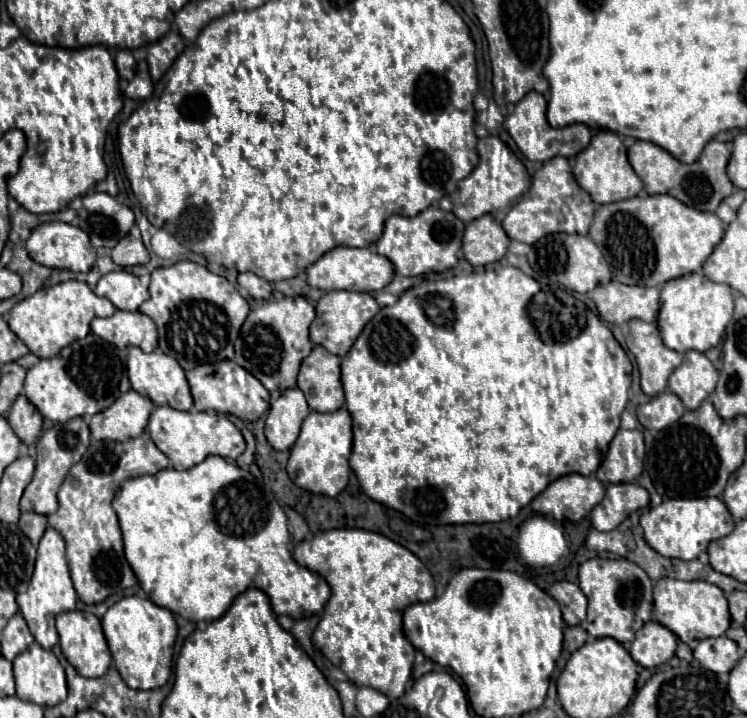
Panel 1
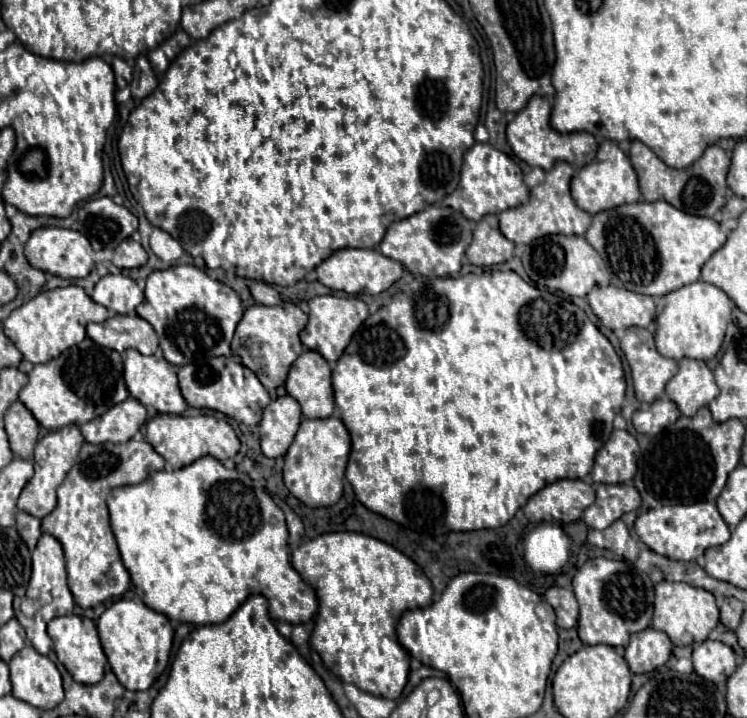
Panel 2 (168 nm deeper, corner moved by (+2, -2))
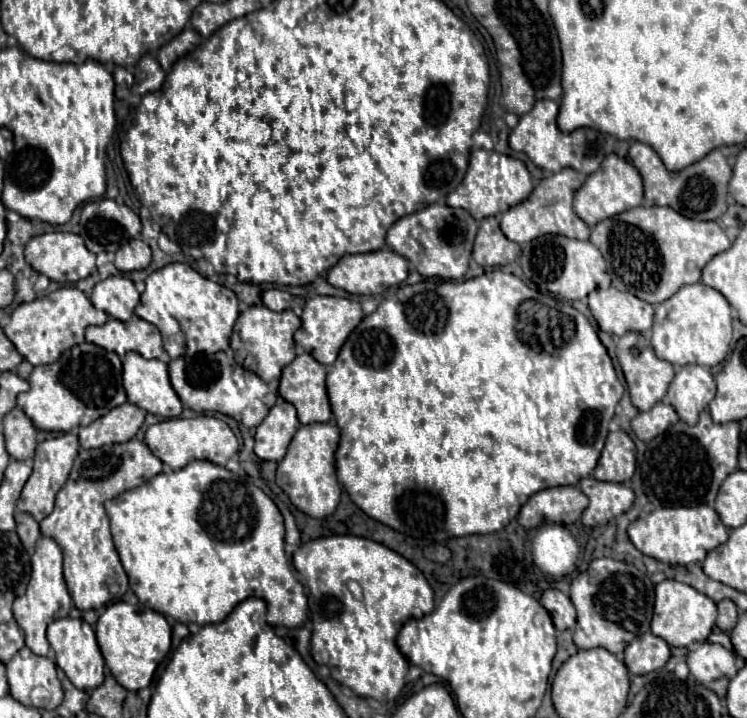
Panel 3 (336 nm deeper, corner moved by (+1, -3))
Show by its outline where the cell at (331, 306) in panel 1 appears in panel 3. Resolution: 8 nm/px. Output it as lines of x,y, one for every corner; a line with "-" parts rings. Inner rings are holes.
314,296
308,298
302,312
302,328
294,334
296,344
300,344
308,354
312,354
320,364
330,366
338,358
338,352
350,332
360,324
364,312
356,300
334,298
334,296

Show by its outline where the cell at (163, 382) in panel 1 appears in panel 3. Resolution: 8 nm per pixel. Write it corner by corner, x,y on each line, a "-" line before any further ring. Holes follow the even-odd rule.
128,352
124,356
124,390
128,396
128,402
140,406
142,410
164,416
164,418
176,418
182,414
182,402
178,394
174,392
168,376
168,364
162,360
146,360
138,356
138,352

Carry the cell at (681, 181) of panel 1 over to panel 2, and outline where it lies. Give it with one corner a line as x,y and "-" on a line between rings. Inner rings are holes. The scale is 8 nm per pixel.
633,141
629,149
629,159
639,175
639,187
645,197
645,201
667,201
673,207
699,217
713,217
715,211
719,211
727,201
727,183
725,175
729,171
729,157
719,145
711,145
705,149
703,157
697,159
687,169
671,169
667,167
647,145
641,141

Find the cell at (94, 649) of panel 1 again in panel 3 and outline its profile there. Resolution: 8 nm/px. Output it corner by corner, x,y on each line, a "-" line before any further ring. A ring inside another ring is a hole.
62,618
48,624
46,638
56,652
56,664
64,670
68,680
80,690
94,690
104,680
104,658
96,642
96,634
82,618

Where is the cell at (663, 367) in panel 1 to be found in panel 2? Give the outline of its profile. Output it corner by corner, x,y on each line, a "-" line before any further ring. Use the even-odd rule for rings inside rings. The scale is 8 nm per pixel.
629,327
621,339
621,351
631,367
635,397
653,403
665,393
665,383
677,373
677,361
659,355
653,335
643,327

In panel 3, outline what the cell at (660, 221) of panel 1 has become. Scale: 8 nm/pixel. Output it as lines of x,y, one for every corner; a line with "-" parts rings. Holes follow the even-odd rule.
638,206
638,208
626,210
622,214
616,214
612,218
606,218
592,228
590,242
602,252
602,256
608,264
608,270
612,272
612,276
614,276
612,286
622,288
626,292
634,292
634,296
638,296
640,300
646,300
650,304
660,304
666,298
670,298
674,292
678,292
678,288
700,282
700,272
706,266
706,262
712,256
730,248
728,236
714,220
710,220
710,222
690,220
690,218
678,214
676,210
672,210
670,206
650,206
650,208

